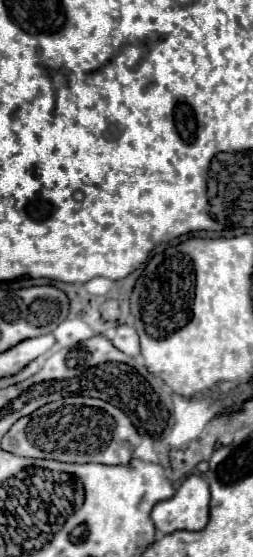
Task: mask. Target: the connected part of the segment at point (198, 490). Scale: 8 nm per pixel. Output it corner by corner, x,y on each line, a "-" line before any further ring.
191,474
173,494
151,510
157,536
175,530
203,530
209,522
209,484
203,476

